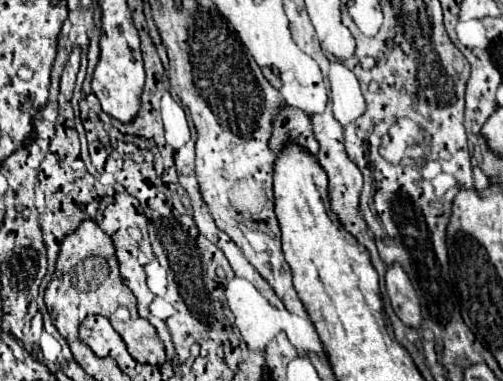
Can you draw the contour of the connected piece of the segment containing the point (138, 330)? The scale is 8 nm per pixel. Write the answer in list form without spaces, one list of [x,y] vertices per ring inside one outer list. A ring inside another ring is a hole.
[[[82,221],[74,233],[64,237],[60,257],[56,261],[56,273],[46,287],[44,301],[52,323],[66,341],[74,341],[78,337],[78,325],[84,321],[84,317],[102,315],[124,339],[128,353],[138,363],[162,365],[166,359],[164,345],[156,329],[146,319],[140,319],[136,311],[136,297],[120,279],[112,239],[94,221]]]

